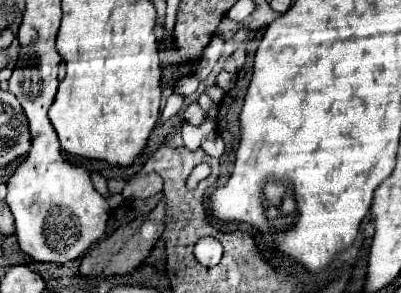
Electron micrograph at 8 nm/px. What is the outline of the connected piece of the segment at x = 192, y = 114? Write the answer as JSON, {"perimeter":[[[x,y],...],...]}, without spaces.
{"perimeter":[[[191,101],[191,103],[189,103],[189,107],[183,111],[183,115],[185,115],[185,119],[187,119],[191,125],[199,125],[199,123],[205,119],[203,109],[199,107],[199,103],[197,103],[197,101]]]}

